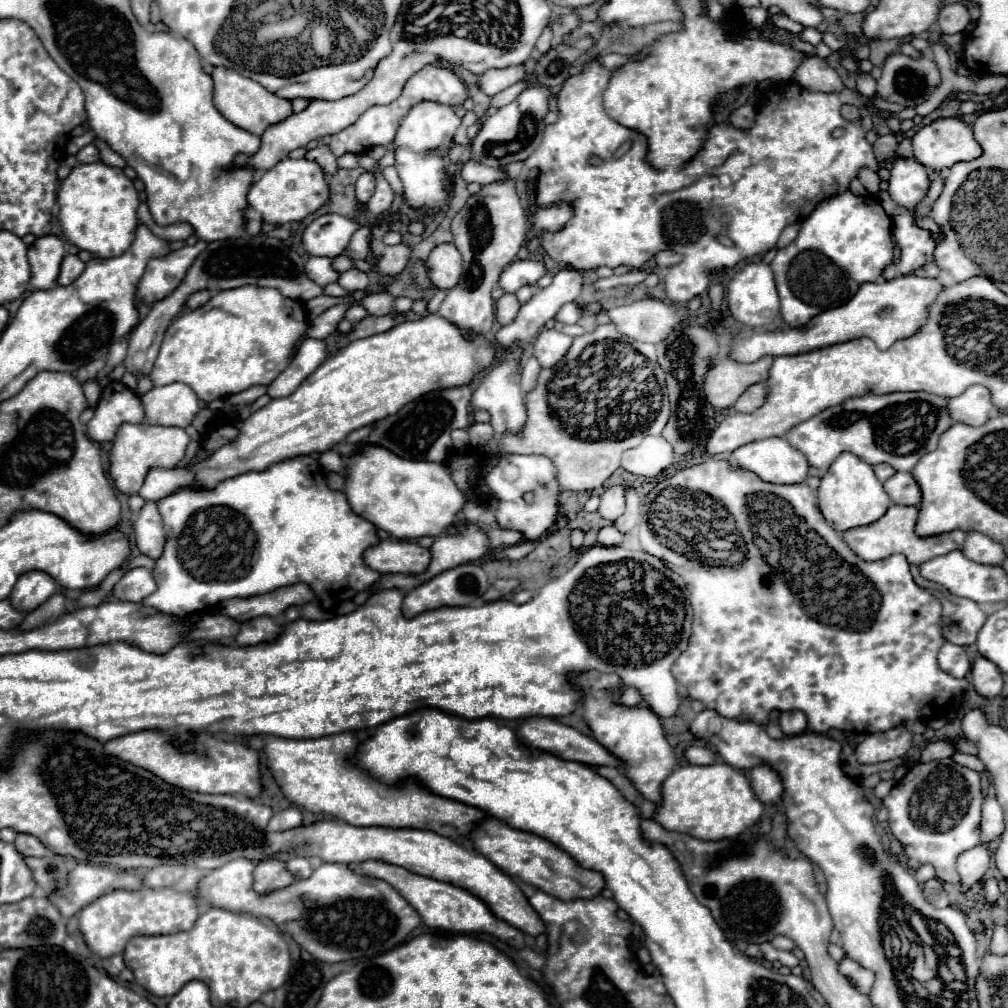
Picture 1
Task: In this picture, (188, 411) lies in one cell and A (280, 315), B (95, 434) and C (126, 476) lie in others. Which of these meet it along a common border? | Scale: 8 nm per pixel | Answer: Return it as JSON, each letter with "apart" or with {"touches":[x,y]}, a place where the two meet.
{"A":{"touches":[186,385]},"B":{"touches":[142,407]},"C":{"touches":[164,425]}}

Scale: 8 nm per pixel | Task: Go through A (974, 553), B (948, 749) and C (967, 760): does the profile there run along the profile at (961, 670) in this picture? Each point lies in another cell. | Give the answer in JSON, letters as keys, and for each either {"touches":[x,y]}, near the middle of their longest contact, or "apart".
{"A":"apart","B":"apart","C":"apart"}

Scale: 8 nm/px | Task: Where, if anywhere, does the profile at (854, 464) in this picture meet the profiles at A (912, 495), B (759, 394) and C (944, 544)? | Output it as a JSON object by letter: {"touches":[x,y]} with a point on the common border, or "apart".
{"A":{"touches":[886,493]},"B":"apart","C":{"touches":[869,523]}}

